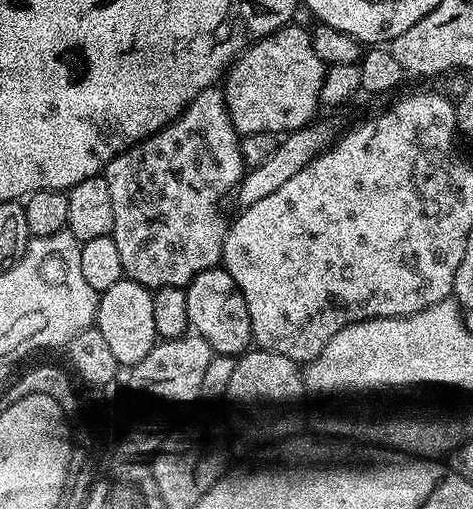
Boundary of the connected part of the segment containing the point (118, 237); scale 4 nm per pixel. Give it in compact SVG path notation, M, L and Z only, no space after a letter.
M216 85L209 86L207 89L198 92L195 100L191 100L191 104L187 104L184 112L162 130L155 131L151 136L144 138L142 142L136 142L134 146L127 148L119 156L112 158L105 166L103 177L107 180L107 188L111 188L111 208L115 212L115 224L113 225L111 236L119 248L119 257L123 260L125 278L128 281L137 282L141 286L146 286L152 292L162 290L168 286L184 288L199 272L209 270L212 266L221 266L221 249L225 243L225 234L229 230L227 217L225 218L224 212L221 211L221 197L224 194L232 195L246 173L247 167L241 155L241 138L236 128L231 124L231 116L227 112L227 104L225 103L224 89L218 88Z

